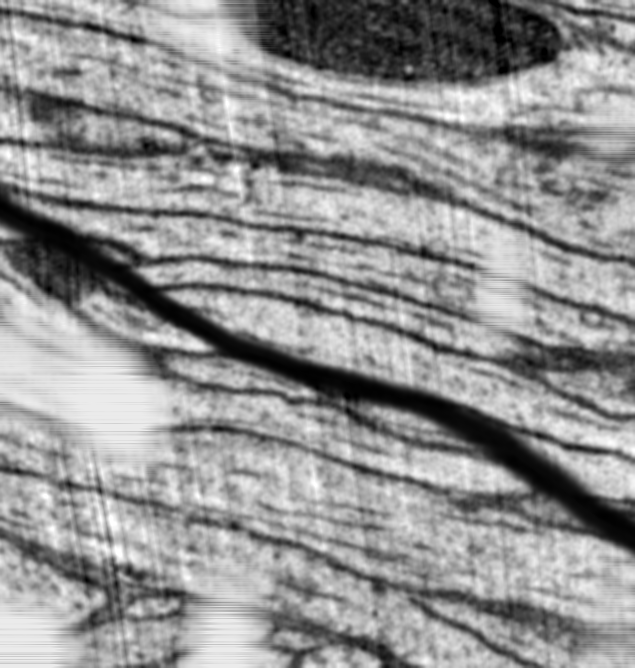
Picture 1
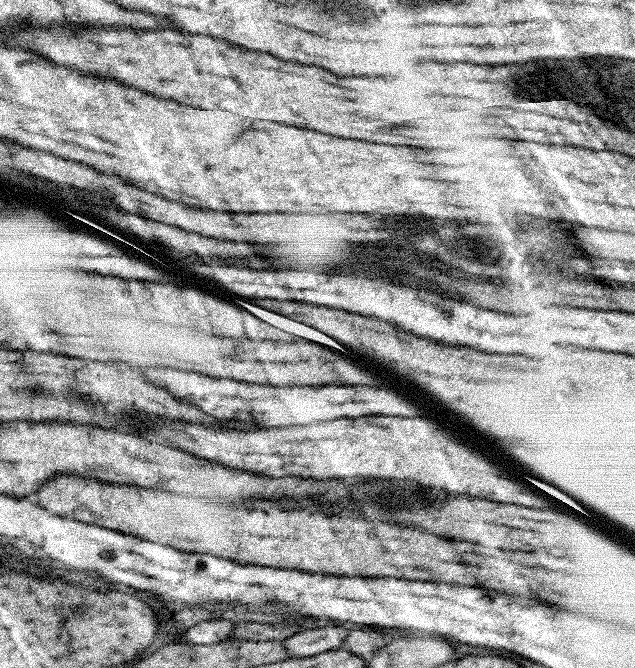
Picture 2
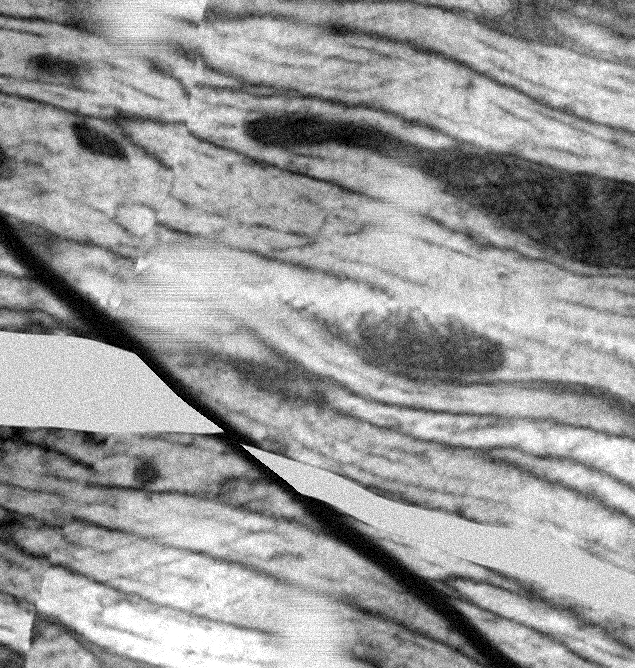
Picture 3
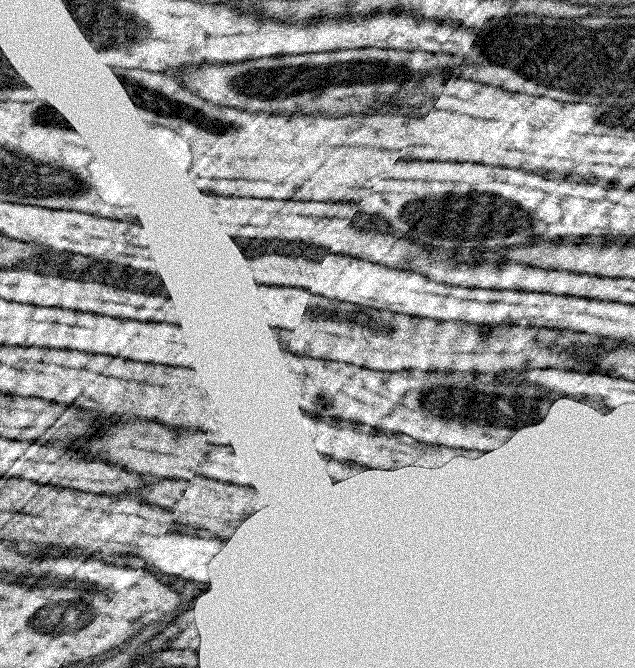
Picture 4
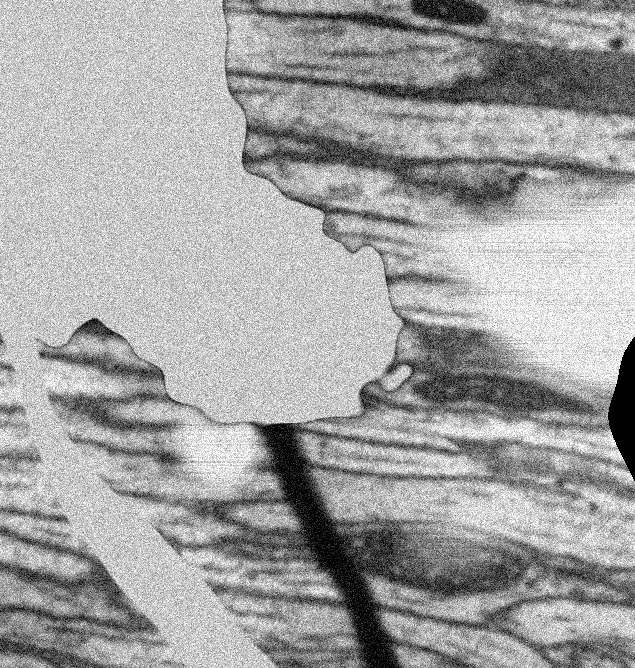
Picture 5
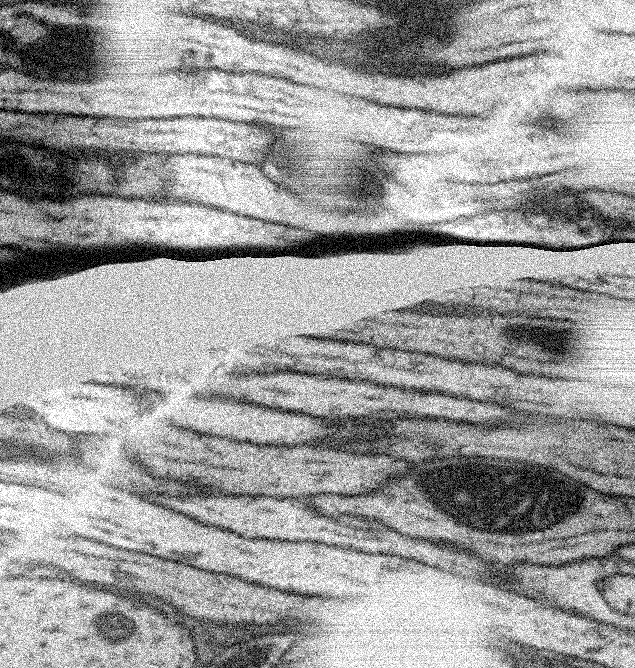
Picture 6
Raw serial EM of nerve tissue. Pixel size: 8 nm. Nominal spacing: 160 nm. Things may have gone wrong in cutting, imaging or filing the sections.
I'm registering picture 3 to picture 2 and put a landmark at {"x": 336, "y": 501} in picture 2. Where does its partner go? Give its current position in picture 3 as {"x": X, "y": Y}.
{"x": 271, "y": 559}

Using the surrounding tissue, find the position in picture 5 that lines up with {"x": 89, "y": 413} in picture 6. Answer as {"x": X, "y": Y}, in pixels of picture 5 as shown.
{"x": 91, "y": 419}

